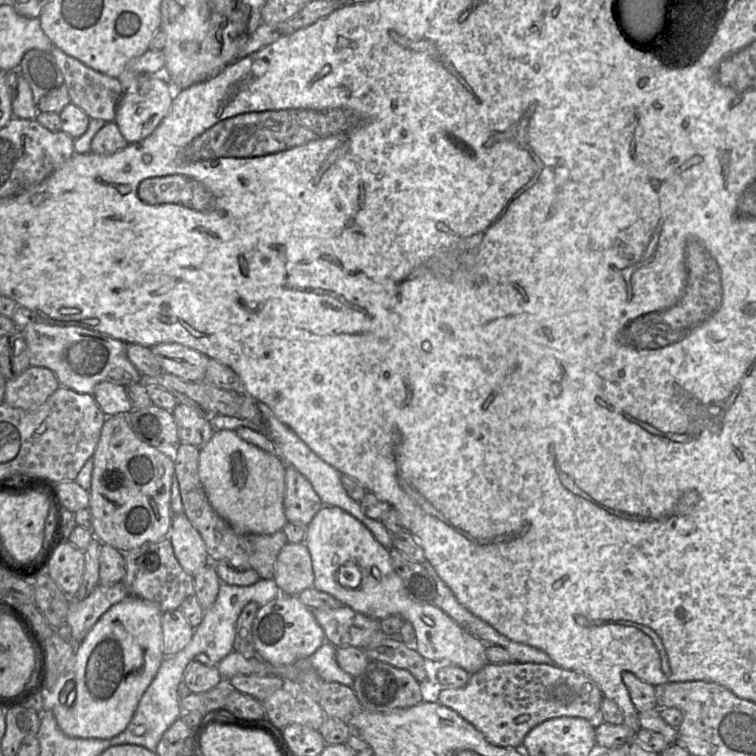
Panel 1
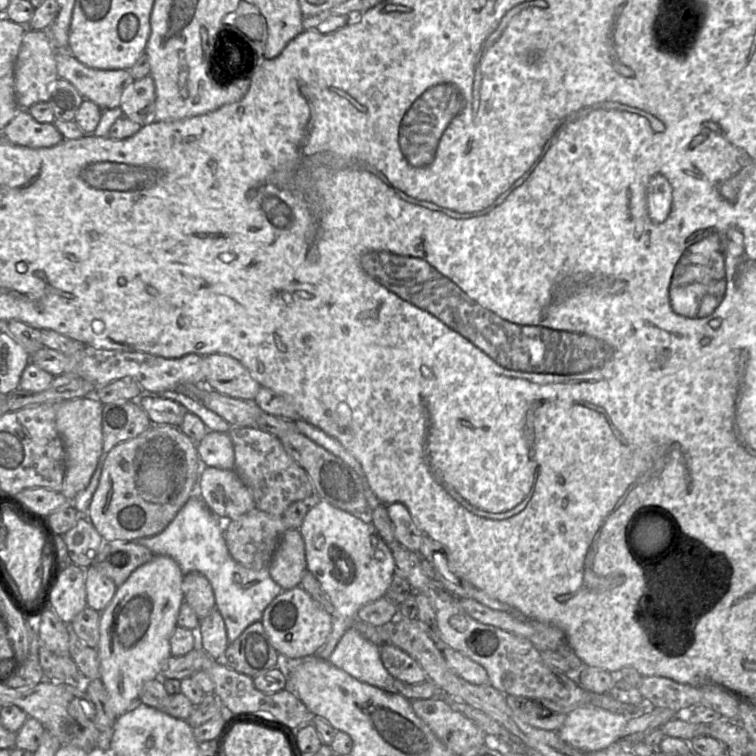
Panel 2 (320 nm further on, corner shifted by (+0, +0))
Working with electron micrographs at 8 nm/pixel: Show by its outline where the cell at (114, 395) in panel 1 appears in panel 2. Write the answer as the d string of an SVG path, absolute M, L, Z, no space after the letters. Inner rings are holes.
M143 394L137 400L153 424L173 425L179 428L188 410L181 404L160 397L159 394Z

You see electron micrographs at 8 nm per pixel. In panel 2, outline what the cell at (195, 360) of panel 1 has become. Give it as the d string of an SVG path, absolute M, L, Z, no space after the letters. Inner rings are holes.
M214 353L204 356L206 387L243 400L254 400L261 385L249 371L229 355Z

